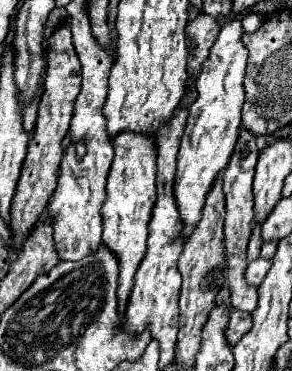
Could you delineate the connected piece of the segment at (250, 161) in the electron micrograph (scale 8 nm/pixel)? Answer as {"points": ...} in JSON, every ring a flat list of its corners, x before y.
{"points":[[244,127,238,133,238,143,234,147,234,155,230,157,230,163,226,165,222,179,224,179,224,195,226,195,226,225,224,225,224,245,226,245,226,259,228,259,228,271,226,279,230,285,232,305,240,311,254,311,256,307,256,287,246,285,244,271,246,271,246,245,250,237,250,223,254,219,254,199,252,199,252,179,254,179,254,167,258,159,258,147,254,133,246,131]]}

